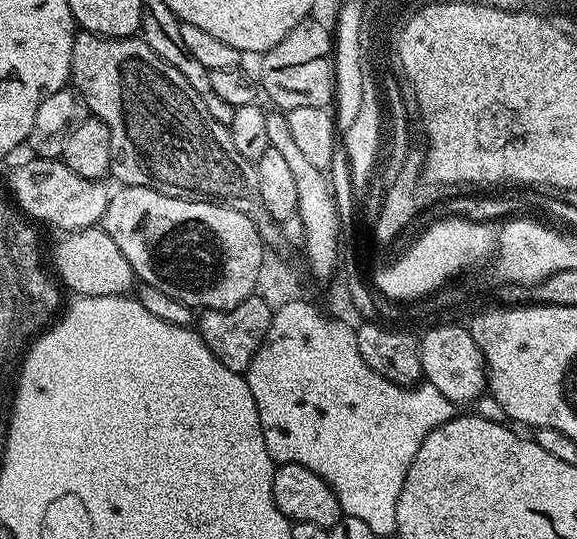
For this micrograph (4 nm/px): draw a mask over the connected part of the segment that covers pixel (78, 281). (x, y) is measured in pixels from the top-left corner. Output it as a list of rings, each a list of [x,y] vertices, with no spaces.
[[[102,226],[79,228],[75,232],[66,233],[62,238],[64,240],[55,248],[53,272],[66,291],[68,288],[69,291],[75,292],[71,294],[76,297],[126,296],[136,287],[137,277],[133,266],[129,266],[129,258],[121,254],[117,242],[109,238]]]

